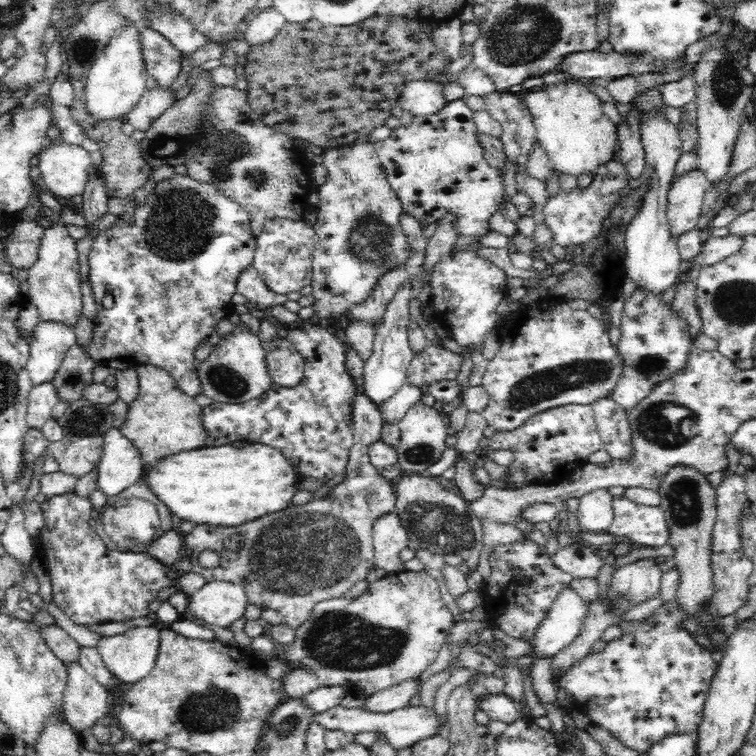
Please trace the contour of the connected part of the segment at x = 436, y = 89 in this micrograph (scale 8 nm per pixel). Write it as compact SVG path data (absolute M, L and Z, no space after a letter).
M430 79L414 80L404 84L399 103L412 116L430 116L446 106L444 85Z

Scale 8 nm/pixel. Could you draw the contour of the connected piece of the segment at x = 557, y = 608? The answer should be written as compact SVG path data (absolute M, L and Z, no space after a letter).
M570 585L563 588L534 636L528 640L532 643L532 659L554 657L566 648L580 634L588 607L574 588Z

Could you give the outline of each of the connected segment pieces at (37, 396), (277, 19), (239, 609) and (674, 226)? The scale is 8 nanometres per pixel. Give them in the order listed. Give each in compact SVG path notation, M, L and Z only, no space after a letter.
M51 382L38 384L30 389L28 395L28 410L26 415L28 428L41 430L51 417L52 408L59 401L58 393Z
M272 7L248 19L247 30L241 35L250 46L270 42L285 25L285 16Z
M224 580L206 582L188 600L186 615L227 628L244 616L248 606L244 587Z
M698 167L678 177L678 182L671 186L667 218L675 240L690 230L696 230L709 186L705 174Z

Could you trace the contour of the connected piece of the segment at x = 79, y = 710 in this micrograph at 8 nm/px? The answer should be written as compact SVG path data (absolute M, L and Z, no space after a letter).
M79 663L67 665L68 683L63 697L63 711L66 723L74 729L76 735L81 736L85 730L92 729L97 723L104 719L111 702L111 688L100 685L94 677L88 675Z

